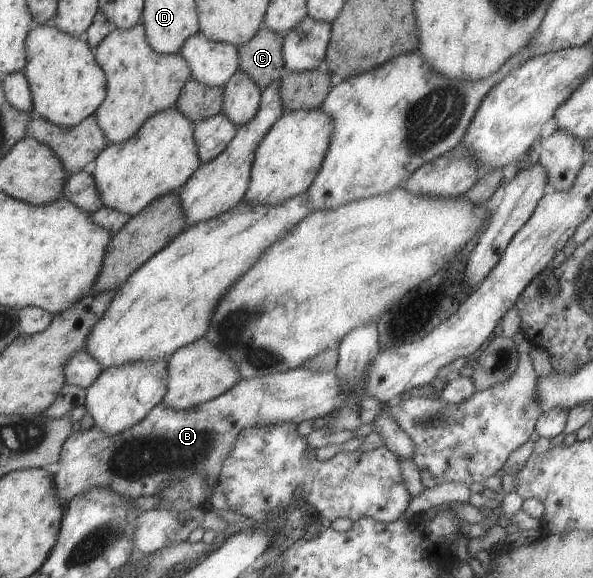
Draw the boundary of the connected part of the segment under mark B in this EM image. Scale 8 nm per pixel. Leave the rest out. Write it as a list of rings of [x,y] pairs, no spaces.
[[[300,367],[267,376],[242,378],[226,393],[190,409],[174,409],[166,402],[160,402],[142,421],[114,435],[108,435],[98,426],[92,426],[88,430],[80,428],[72,432],[72,435],[63,443],[58,462],[60,469],[53,474],[57,495],[66,504],[71,497],[92,486],[108,486],[113,492],[136,500],[138,497],[158,494],[169,482],[182,482],[194,474],[203,474],[207,492],[213,494],[219,487],[224,460],[229,453],[232,453],[235,441],[244,428],[312,421],[317,417],[332,413],[346,396],[347,392],[343,391],[343,386],[335,371],[315,372]]]

